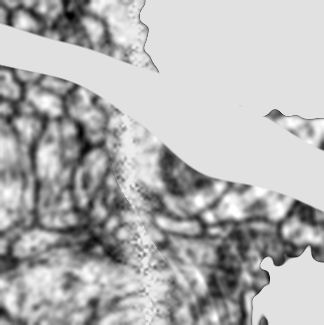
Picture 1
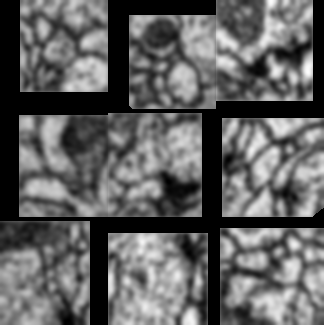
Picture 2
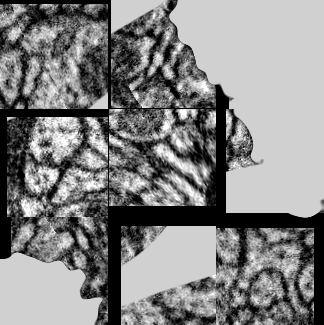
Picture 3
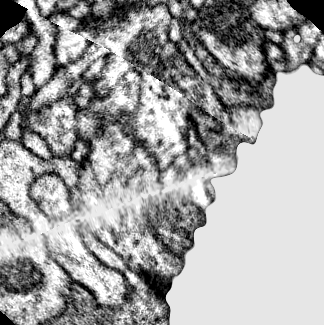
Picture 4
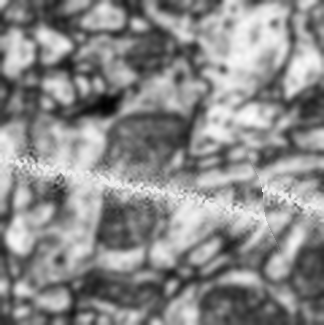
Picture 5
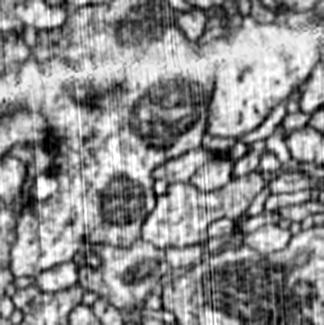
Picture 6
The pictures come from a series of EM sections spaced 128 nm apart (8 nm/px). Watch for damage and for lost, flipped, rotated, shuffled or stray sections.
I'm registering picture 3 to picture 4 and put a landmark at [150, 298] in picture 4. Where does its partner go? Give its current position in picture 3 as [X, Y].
[64, 127]

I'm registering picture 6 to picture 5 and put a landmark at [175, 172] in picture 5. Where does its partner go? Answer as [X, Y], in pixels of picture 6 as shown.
[189, 152]

